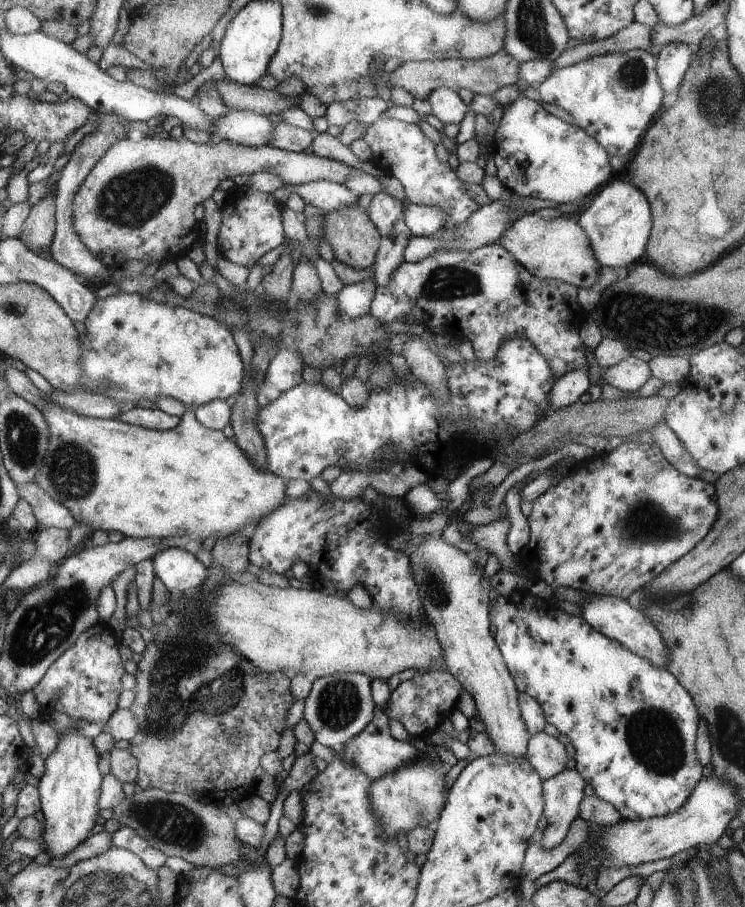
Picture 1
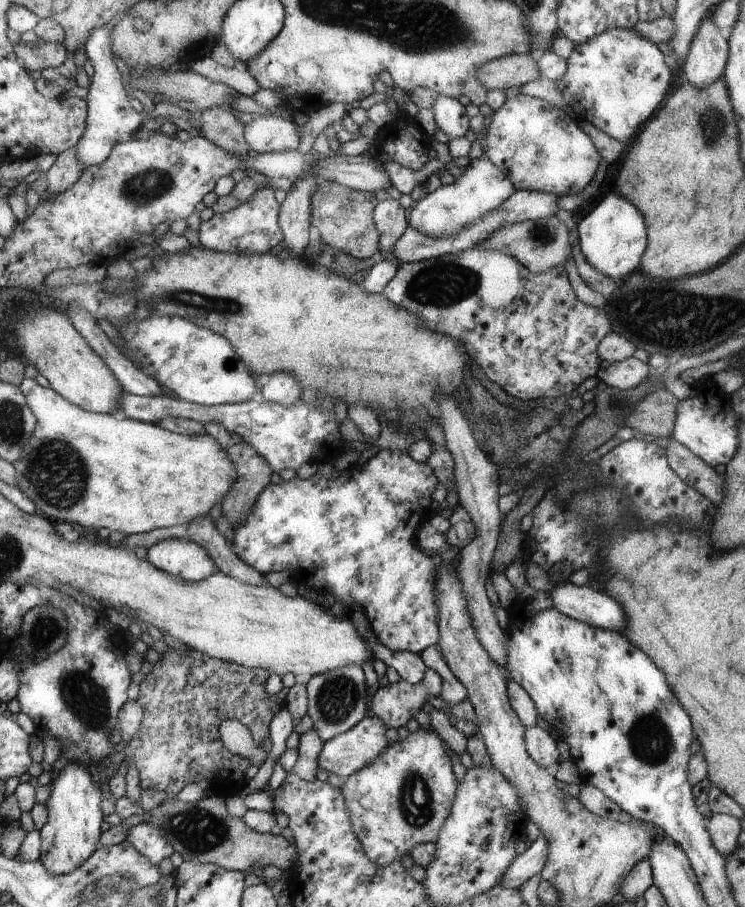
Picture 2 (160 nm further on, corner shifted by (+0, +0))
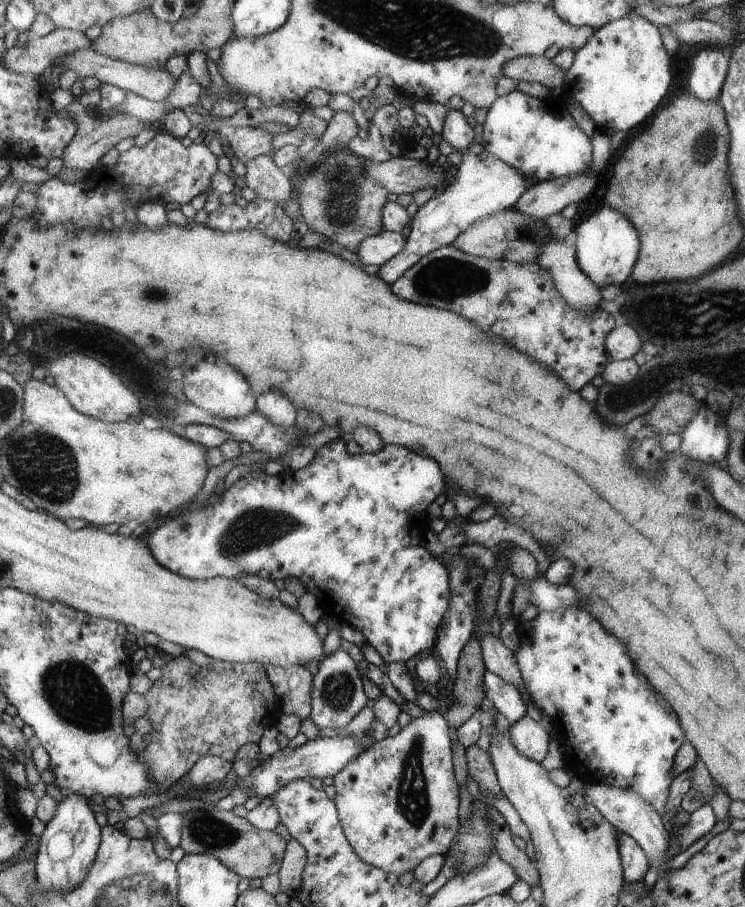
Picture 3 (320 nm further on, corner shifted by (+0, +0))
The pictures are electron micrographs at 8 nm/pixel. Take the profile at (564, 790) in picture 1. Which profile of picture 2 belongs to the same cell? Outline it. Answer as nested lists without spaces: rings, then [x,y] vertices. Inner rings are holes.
[[[538,838],[510,863],[498,886],[505,889],[520,889],[531,876],[542,870],[548,854],[547,840]]]

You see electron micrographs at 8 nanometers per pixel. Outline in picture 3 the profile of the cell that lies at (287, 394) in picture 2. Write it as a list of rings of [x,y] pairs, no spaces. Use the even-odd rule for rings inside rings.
[[[268,390],[268,392],[257,396],[256,409],[260,414],[264,414],[266,418],[270,418],[270,422],[274,422],[278,426],[290,428],[296,423],[297,412],[294,404],[278,392]]]

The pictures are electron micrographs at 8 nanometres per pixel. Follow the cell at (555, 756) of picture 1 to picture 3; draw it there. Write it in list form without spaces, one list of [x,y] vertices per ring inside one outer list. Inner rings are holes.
[[[528,715],[509,727],[512,742],[520,754],[534,762],[541,763],[548,754],[548,734],[546,728],[534,722]]]

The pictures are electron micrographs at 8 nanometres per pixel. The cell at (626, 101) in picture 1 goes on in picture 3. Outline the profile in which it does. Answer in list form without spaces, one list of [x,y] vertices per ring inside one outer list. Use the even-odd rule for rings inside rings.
[[[632,11],[626,18],[614,20],[609,25],[594,32],[593,37],[586,42],[582,49],[574,51],[574,63],[565,72],[565,93],[578,102],[586,114],[589,114],[598,130],[612,130],[628,132],[630,128],[638,126],[646,120],[658,104],[664,100],[668,86],[672,82],[670,74],[670,56],[662,44],[658,26],[648,22],[642,15]]]

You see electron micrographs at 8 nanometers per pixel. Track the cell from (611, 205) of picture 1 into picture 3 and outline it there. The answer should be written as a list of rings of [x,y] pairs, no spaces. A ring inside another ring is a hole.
[[[604,204],[597,212],[588,215],[574,230],[575,256],[578,267],[598,289],[609,285],[621,285],[630,276],[632,266],[637,264],[641,253],[641,236],[630,218]]]

